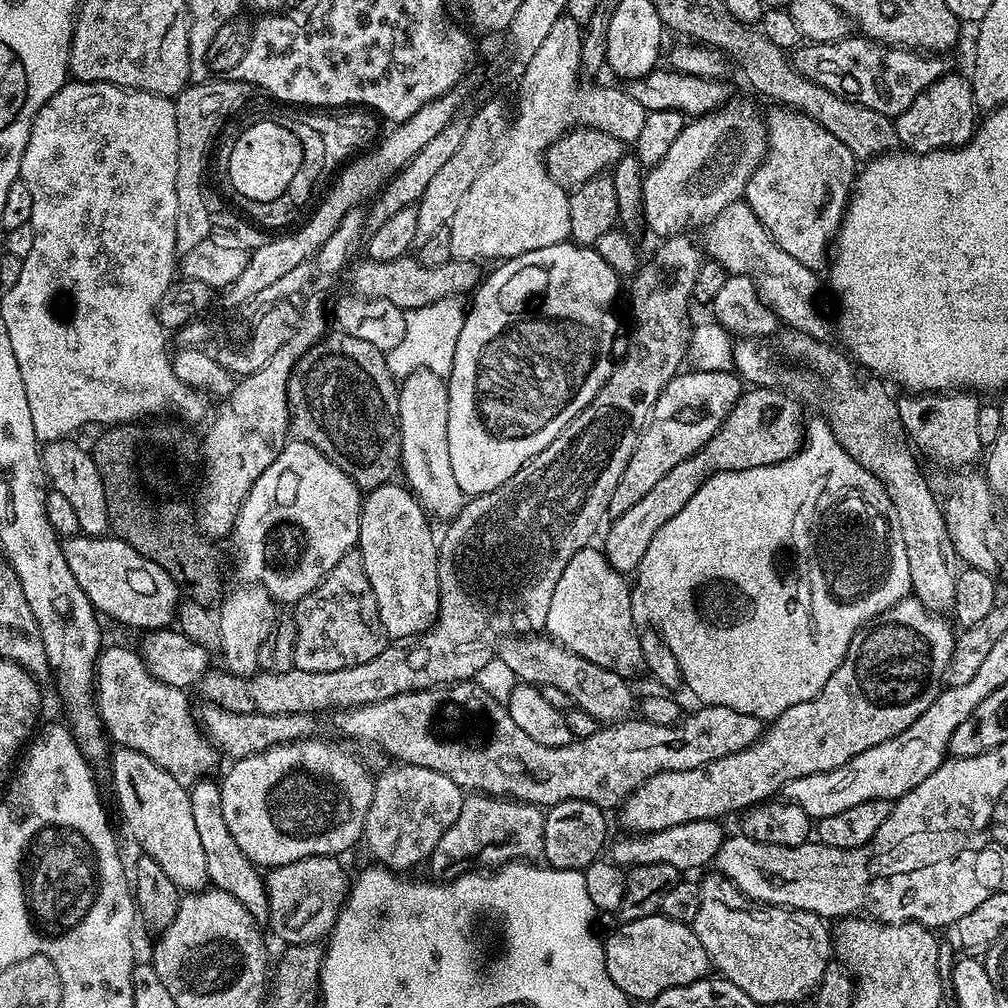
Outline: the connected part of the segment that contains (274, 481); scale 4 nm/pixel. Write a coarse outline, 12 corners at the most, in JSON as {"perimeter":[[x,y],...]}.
{"perimeter":[[306,440],[230,533],[241,581],[295,605],[359,545],[362,492]]}

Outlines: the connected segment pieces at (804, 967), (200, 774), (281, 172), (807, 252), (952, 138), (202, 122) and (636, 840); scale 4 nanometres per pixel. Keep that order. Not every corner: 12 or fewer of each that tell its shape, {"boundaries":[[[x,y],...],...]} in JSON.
{"boundaries":[[[720,873],[692,929],[758,1006],[794,1004],[834,954],[827,921]],[[105,647],[94,699],[111,743],[191,789],[218,749],[185,689]],[[274,121],[233,139],[239,199],[270,202],[302,166],[298,138]],[[785,106],[743,199],[820,270],[858,175],[834,134]],[[938,78],[894,117],[910,152],[960,148],[978,127],[972,81]],[[240,80],[189,83],[178,118],[177,253],[213,235],[200,175],[231,112]],[[720,820],[682,822],[611,841],[616,862],[669,864],[682,874],[713,863]]]}

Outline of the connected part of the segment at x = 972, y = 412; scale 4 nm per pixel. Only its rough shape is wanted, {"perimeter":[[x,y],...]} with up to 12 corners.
{"perimeter":[[971,391],[904,394],[900,427],[964,470],[981,459]]}

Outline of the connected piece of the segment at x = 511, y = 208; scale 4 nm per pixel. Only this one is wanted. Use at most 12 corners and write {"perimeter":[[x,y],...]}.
{"perimeter":[[562,15],[518,78],[510,127],[446,229],[454,260],[571,237],[545,152],[583,126],[635,145],[642,102],[580,88]]}

